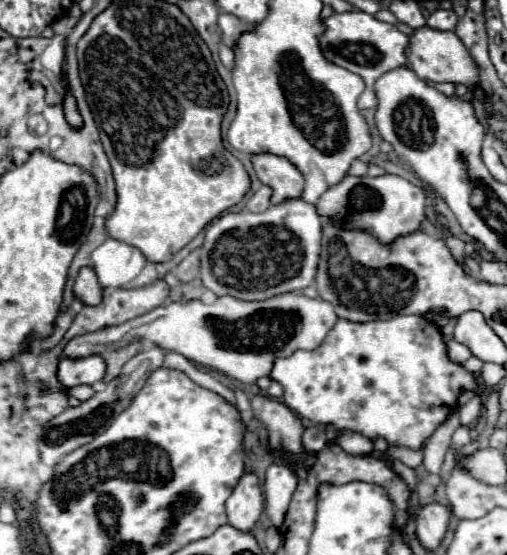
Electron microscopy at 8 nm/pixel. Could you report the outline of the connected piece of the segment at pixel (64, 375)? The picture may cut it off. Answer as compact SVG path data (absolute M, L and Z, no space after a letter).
M86 356L86 358L62 358L58 366L58 378L64 386L80 386L80 384L94 384L104 378L104 360L102 356Z

